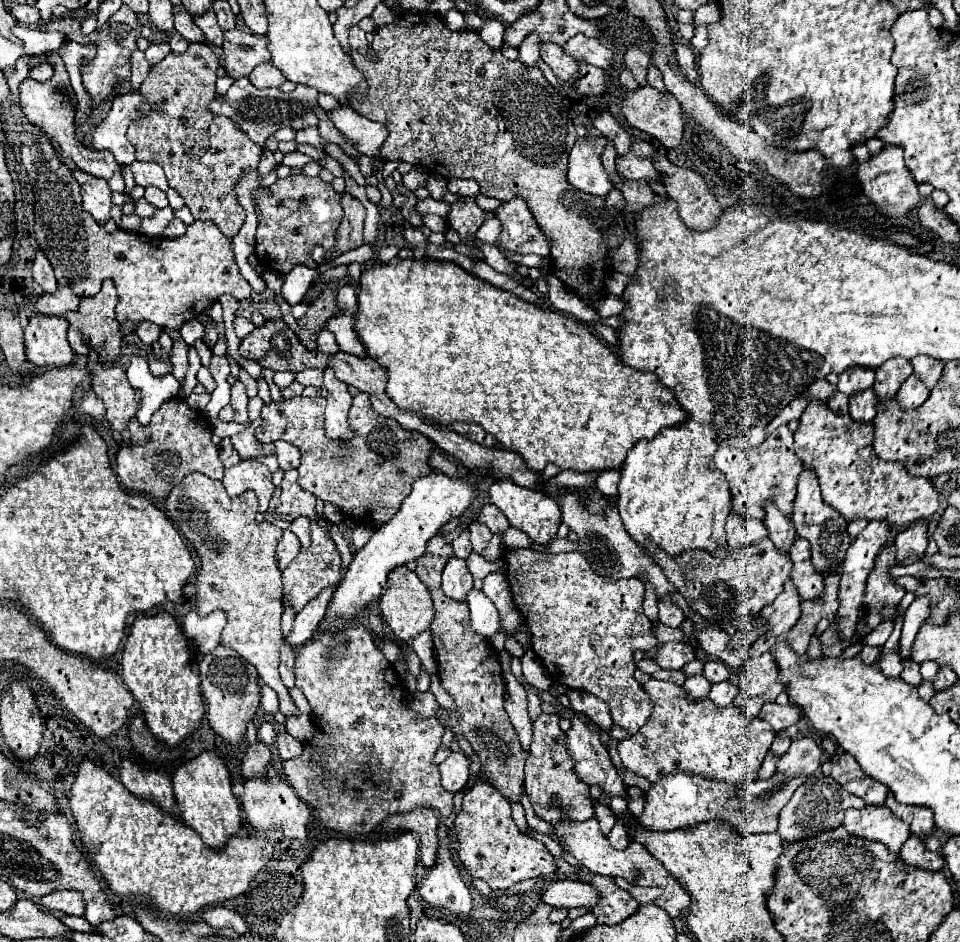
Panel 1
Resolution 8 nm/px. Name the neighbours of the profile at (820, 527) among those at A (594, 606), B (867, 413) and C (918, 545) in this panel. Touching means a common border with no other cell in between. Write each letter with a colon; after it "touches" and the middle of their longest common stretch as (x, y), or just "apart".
A: apart
B: apart
C: apart

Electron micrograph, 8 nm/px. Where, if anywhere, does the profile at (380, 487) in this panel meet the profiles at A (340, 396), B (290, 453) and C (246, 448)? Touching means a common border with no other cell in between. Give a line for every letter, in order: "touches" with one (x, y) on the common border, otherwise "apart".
A: touches (348, 424)
B: touches (295, 446)
C: touches (257, 438)

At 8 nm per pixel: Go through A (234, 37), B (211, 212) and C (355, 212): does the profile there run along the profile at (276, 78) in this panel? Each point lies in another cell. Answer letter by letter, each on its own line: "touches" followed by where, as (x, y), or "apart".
A: touches (258, 65)
B: apart
C: apart

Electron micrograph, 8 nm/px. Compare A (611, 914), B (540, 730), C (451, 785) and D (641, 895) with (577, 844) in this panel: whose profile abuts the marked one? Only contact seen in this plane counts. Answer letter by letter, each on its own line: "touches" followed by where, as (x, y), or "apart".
A: touches (602, 874)
B: touches (573, 819)
C: apart
D: touches (652, 886)

